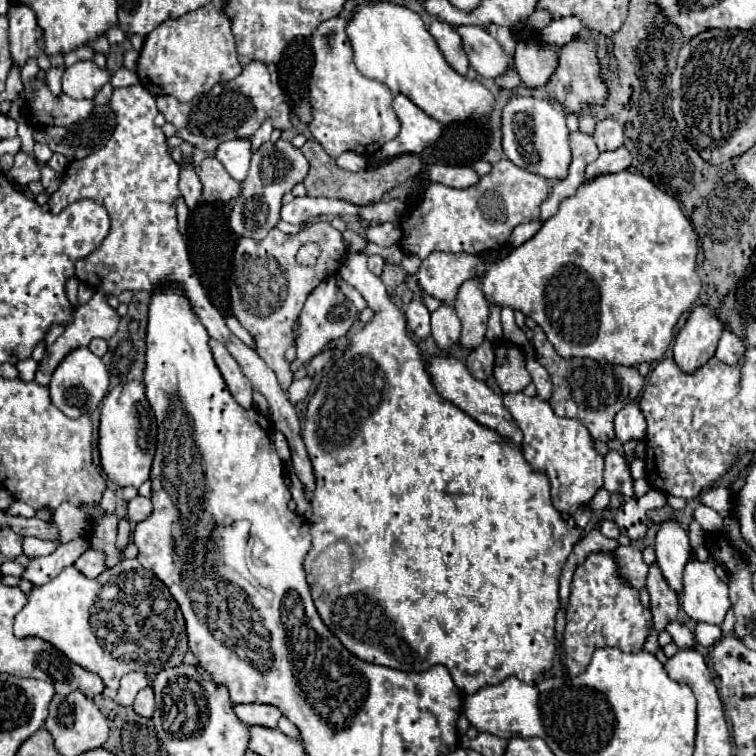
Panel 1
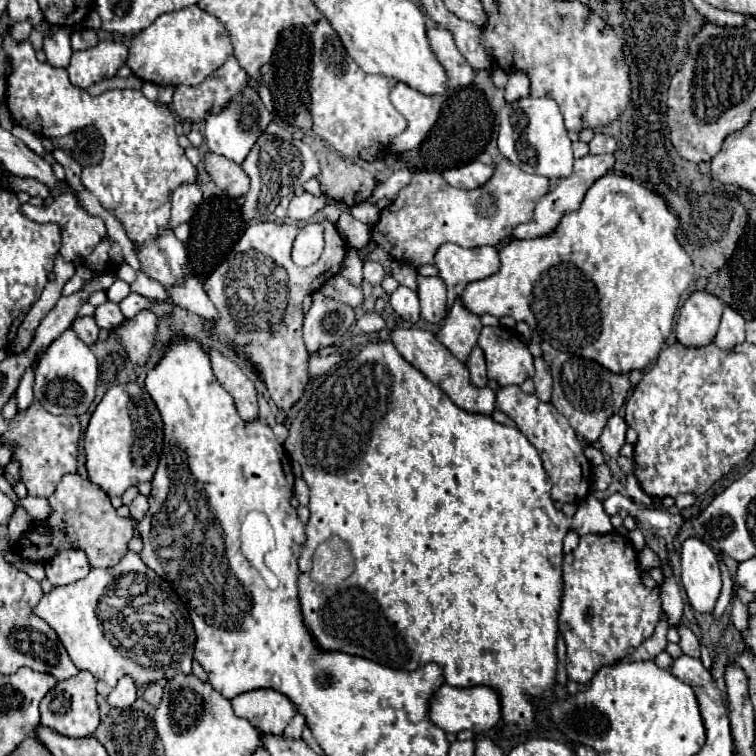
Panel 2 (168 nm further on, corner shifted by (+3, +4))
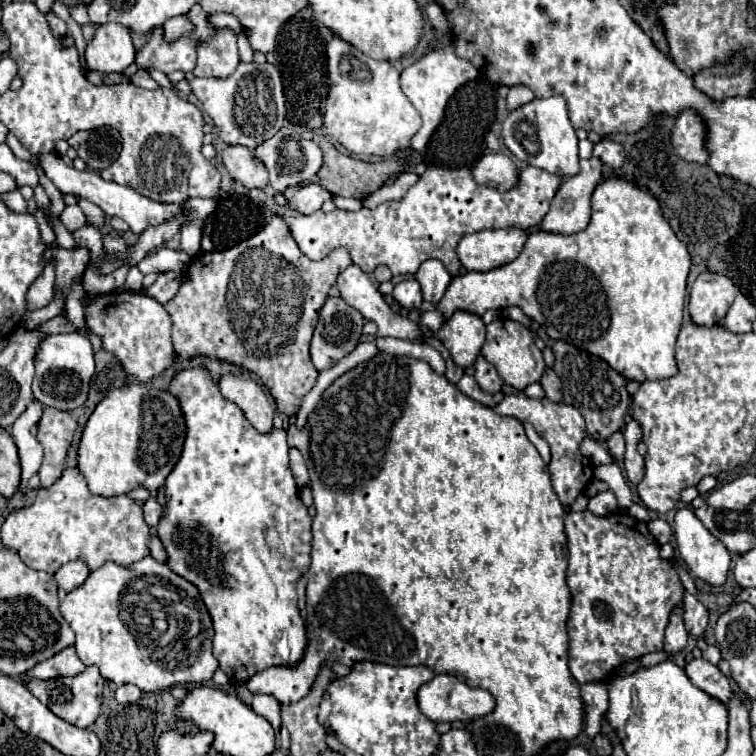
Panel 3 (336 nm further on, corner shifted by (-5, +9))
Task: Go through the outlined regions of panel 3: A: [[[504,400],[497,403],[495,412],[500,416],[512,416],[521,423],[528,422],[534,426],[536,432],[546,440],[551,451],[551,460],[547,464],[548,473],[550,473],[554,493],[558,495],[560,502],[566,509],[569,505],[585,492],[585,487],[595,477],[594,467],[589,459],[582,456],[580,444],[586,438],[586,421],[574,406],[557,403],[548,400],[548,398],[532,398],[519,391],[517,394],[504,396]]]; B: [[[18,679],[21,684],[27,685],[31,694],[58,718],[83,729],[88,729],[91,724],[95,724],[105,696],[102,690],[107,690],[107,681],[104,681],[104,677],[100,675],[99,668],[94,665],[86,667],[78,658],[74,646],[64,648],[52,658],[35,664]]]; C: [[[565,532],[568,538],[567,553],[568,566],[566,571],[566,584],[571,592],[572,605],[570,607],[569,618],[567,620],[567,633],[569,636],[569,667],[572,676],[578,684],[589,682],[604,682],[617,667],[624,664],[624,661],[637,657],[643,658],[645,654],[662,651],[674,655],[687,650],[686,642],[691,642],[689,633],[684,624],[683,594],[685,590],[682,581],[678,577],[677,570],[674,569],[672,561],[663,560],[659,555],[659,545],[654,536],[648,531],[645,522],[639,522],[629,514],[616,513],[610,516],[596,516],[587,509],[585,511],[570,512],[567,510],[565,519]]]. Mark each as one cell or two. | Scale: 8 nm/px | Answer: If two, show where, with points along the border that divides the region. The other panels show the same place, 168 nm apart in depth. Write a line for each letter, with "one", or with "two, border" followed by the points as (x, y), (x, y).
A: one
B: two, border (86, 667), (76, 675), (59, 675), (45, 680), (34, 678), (26, 684)
C: two, border (682, 605), (675, 607), (669, 614), (664, 630), (663, 648)

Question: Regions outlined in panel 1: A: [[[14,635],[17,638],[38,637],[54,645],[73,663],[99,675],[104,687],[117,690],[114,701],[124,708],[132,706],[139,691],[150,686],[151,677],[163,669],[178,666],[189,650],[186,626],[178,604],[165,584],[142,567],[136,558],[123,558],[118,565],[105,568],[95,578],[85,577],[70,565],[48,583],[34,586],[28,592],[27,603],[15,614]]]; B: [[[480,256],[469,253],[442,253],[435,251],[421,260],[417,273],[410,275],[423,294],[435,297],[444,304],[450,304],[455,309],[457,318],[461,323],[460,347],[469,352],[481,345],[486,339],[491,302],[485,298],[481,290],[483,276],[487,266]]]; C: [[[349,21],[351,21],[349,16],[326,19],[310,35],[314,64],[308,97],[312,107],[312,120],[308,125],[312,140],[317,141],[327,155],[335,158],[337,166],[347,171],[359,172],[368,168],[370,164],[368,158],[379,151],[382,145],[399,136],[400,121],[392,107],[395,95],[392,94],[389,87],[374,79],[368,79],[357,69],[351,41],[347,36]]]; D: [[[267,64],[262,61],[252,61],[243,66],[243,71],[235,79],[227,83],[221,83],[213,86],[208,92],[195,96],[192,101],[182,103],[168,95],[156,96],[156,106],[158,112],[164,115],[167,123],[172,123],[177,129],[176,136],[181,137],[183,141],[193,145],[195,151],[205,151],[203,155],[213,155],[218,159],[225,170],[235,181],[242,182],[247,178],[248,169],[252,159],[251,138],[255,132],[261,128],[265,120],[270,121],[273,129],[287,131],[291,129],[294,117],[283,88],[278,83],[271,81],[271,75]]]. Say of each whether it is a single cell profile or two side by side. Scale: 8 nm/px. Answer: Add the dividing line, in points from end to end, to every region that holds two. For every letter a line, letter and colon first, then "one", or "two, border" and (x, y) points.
A: two, border (150, 677), (140, 671), (127, 672), (119, 680), (117, 690)
B: two, border (482, 276), (479, 274), (466, 280), (457, 290), (452, 304)
C: two, border (368, 157), (359, 152), (349, 150), (341, 152), (335, 158)
D: two, border (249, 140), (244, 137), (224, 141), (215, 150), (213, 155)

